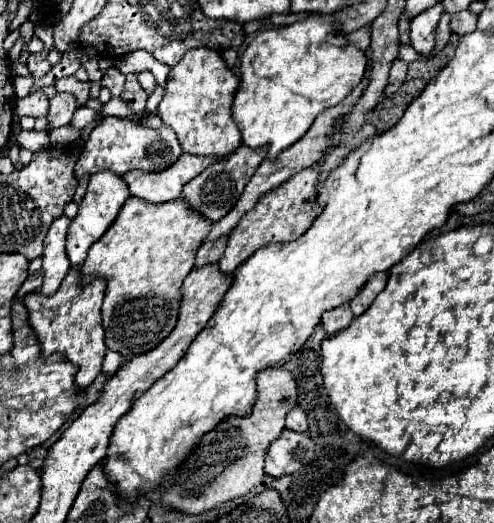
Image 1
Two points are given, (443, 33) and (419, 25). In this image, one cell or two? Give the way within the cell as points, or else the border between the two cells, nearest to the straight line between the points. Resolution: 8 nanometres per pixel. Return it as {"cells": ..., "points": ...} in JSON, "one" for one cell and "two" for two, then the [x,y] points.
{"cells":"two","points":[[432,54],[435,46],[435,33],[440,18],[442,17],[442,14],[444,14],[445,11]]}

